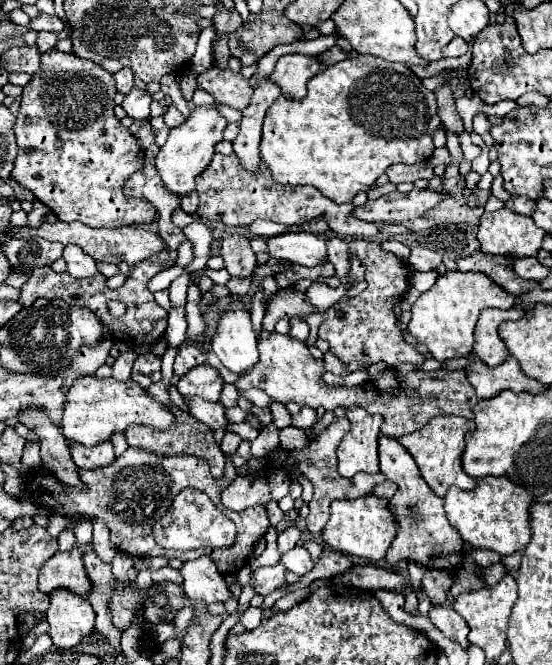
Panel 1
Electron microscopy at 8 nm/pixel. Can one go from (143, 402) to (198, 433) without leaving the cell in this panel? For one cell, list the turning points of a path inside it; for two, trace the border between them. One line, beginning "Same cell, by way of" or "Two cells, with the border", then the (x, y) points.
Two cells, with the border (124, 433), (130, 427), (136, 425), (157, 428), (158, 431), (175, 430), (176, 412), (173, 412), (173, 409), (170, 409), (167, 405)

